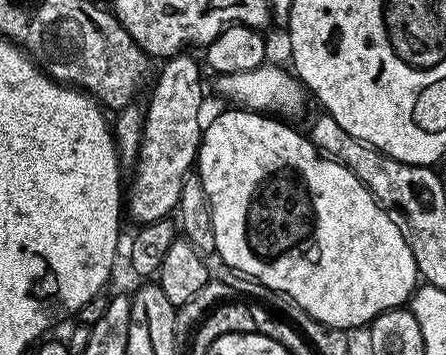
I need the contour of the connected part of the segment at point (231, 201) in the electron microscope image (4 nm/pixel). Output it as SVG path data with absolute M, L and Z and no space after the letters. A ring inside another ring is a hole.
M230 107L227 108L227 113L222 113L214 122L207 124L202 130L202 145L198 149L198 159L196 162L196 174L199 179L203 181L204 191L207 193L207 203L209 205L209 210L212 219L212 231L216 231L216 253L217 256L222 256L222 261L226 265L231 265L232 268L238 272L243 278L249 279L251 281L259 281L264 283L268 287L272 287L276 291L280 291L284 295L288 295L292 300L294 300L301 309L305 311L308 315L312 315L312 319L320 319L320 323L328 323L332 327L337 329L345 329L347 331L354 331L357 325L362 325L362 327L369 326L371 321L375 321L381 313L388 311L389 309L397 309L399 307L405 306L409 302L416 286L419 284L420 278L418 276L418 268L416 267L416 259L412 255L410 250L410 244L404 239L404 235L400 231L400 227L392 220L388 219L388 215L378 206L378 200L374 198L374 194L368 191L368 187L355 175L348 167L344 167L338 161L331 161L329 157L323 155L317 147L310 142L309 136L297 133L290 124L285 120L279 119L274 115L267 115L265 113L255 113L249 109L243 109L241 107Z

